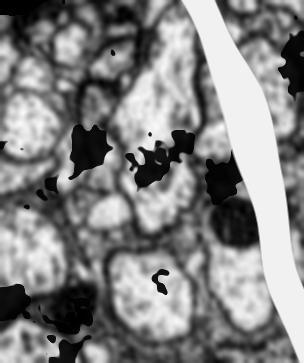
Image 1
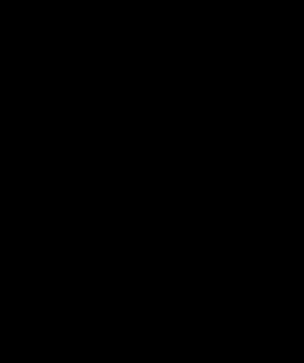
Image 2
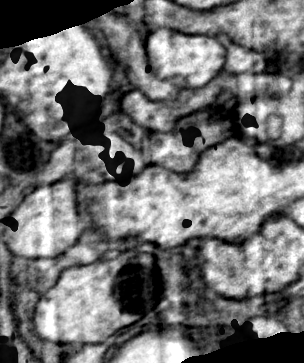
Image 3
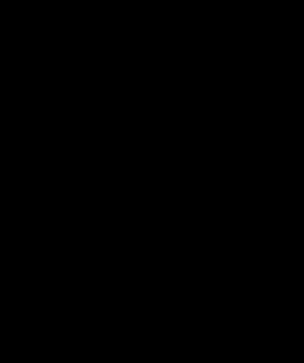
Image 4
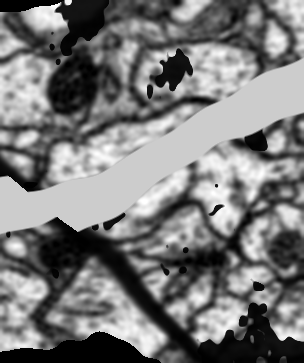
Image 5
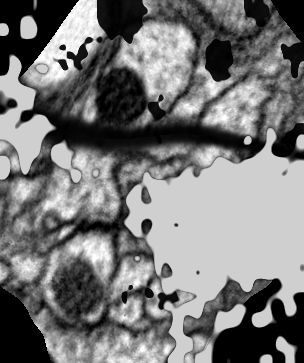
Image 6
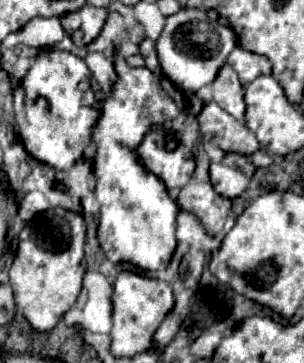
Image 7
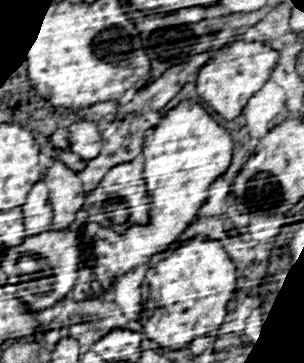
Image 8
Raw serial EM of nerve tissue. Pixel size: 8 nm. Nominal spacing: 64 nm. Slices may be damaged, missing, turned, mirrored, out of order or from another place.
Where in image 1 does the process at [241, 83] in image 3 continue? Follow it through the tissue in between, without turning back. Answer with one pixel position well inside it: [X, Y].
[70, 39]

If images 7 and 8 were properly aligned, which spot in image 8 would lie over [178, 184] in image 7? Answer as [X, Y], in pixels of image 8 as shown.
[130, 164]

